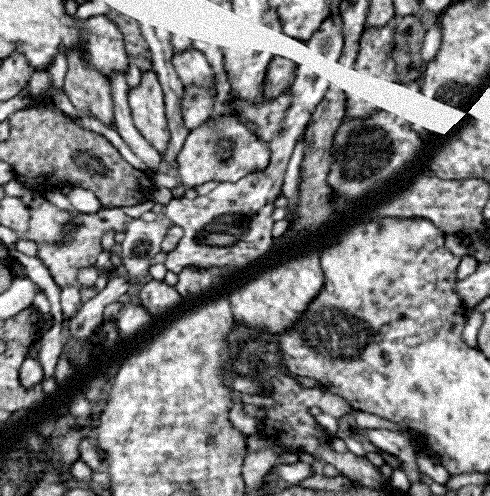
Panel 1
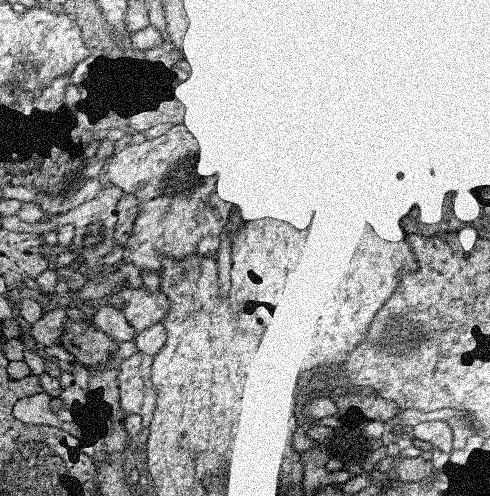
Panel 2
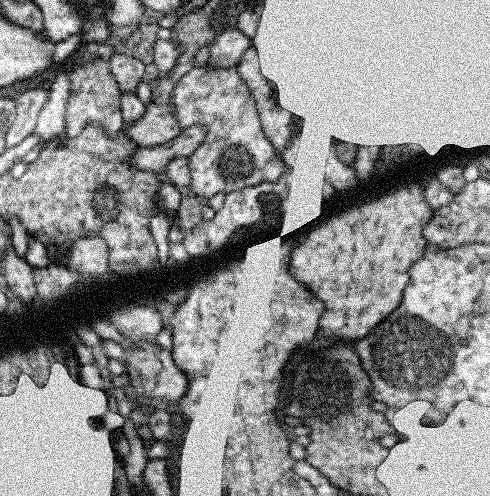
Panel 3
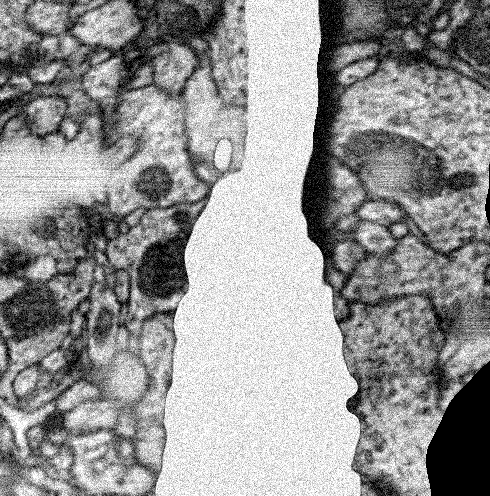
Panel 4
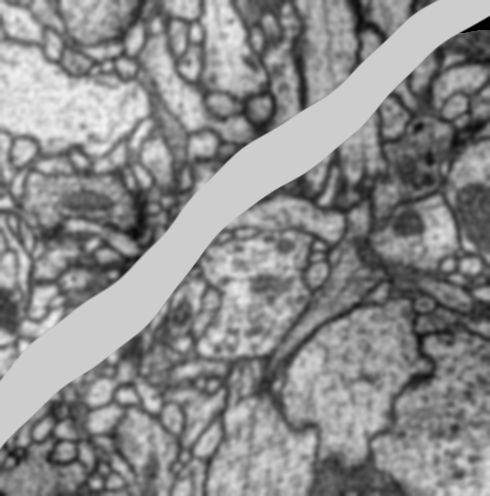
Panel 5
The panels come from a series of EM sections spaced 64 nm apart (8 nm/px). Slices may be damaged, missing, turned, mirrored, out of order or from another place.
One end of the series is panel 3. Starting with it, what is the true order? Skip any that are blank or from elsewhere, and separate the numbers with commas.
3, 4, 1, 2, 5

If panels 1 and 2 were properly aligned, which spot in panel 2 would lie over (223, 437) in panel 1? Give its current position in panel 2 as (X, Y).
(286, 460)

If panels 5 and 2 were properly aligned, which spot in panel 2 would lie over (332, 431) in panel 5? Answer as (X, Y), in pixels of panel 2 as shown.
(311, 357)

